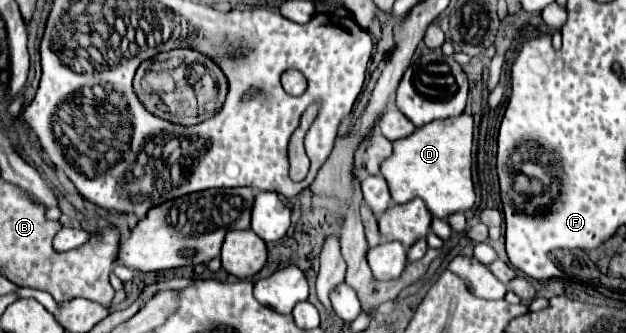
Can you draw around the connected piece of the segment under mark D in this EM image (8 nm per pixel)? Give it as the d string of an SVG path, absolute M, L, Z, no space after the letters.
M457 115L441 121L431 121L415 129L409 137L393 143L393 153L381 163L395 203L405 203L421 197L431 209L433 217L449 217L457 211L467 211L475 203L475 189L471 181L471 147L473 147L473 117Z

